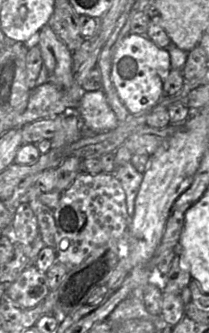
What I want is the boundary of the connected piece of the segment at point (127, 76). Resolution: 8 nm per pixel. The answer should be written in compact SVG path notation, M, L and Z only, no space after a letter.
M129 33L118 46L112 62L111 79L118 96L131 114L149 112L163 98L163 85L171 70L170 54L146 35Z

